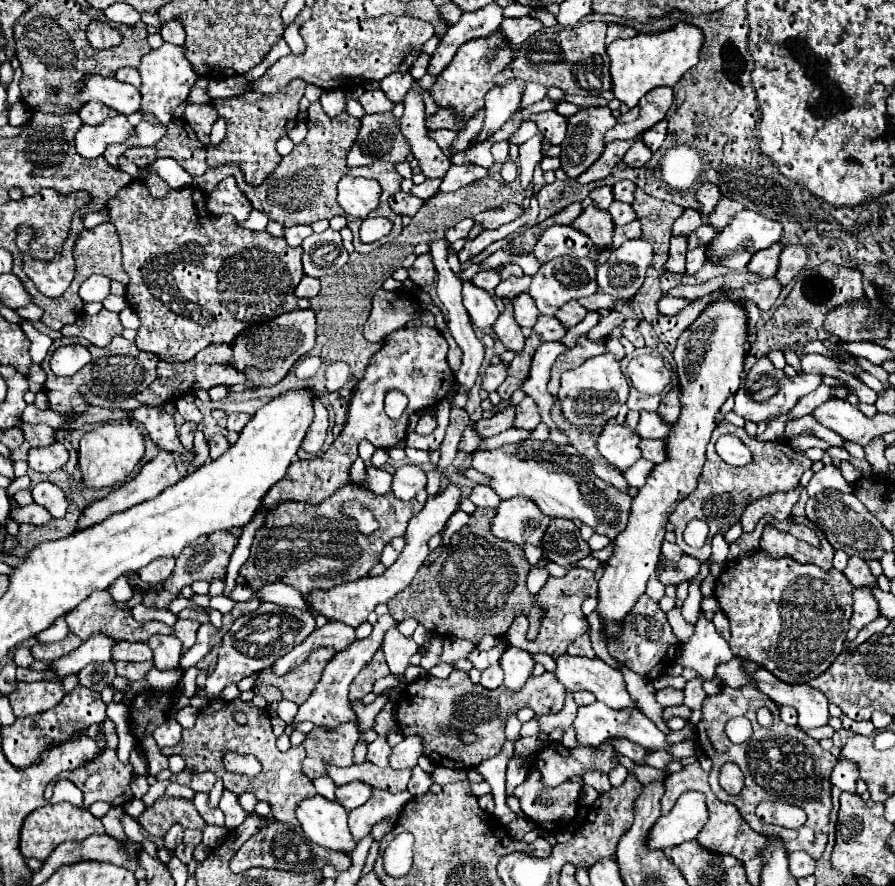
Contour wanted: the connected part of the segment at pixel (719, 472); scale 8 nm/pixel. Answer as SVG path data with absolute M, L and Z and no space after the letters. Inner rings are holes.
M720 421L712 433L712 439L708 443L708 451L706 451L706 463L702 467L702 473L698 477L698 487L680 503L680 507L676 507L672 511L672 517L670 517L670 523L676 527L674 533L676 533L676 543L680 545L680 549L684 553L692 553L692 557L696 557L698 561L706 561L710 557L710 541L712 537L718 533L718 531L728 531L744 513L744 505L748 505L750 501L758 499L758 497L764 497L772 491L790 491L792 487L798 485L802 473L806 469L812 467L812 461L806 457L806 453L802 451L796 451L794 447L788 445L788 455L784 451L784 443L780 441L758 441L754 437L748 437L748 433L744 431L744 427L736 427L728 421ZM724 433L732 433L732 435L738 435L746 447L752 451L752 463L744 465L744 467L732 467L728 465L726 461L720 459L720 455L716 453L714 449L714 443L720 435ZM692 519L702 519L708 523L710 527L710 535L708 535L708 541L704 543L702 549L692 549L690 545L684 543L682 539L682 533L688 525L688 521Z

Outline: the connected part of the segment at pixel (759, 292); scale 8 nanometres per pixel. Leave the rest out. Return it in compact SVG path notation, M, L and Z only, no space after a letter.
M772 277L772 279L764 279L764 281L756 283L756 285L748 283L744 287L744 297L750 299L750 301L756 301L762 311L768 311L774 305L780 291L782 291L780 281L776 277Z

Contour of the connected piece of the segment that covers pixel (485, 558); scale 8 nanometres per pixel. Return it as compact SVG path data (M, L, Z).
M496 509L476 511L472 523L452 535L448 547L444 547L438 559L430 563L430 567L420 569L416 577L418 581L412 581L404 593L396 595L394 601L388 603L390 615L394 615L396 621L414 615L430 633L462 637L476 645L486 633L496 637L504 635L514 617L526 613L530 621L526 637L528 641L536 639L540 607L536 605L536 597L526 589L530 563L518 545L502 541L490 531L494 515Z

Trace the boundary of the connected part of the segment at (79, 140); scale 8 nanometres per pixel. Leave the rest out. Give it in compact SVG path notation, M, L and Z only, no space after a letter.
M116 115L96 127L82 125L76 133L76 149L86 159L100 157L108 145L124 143L136 135L136 129L128 123L126 115Z

